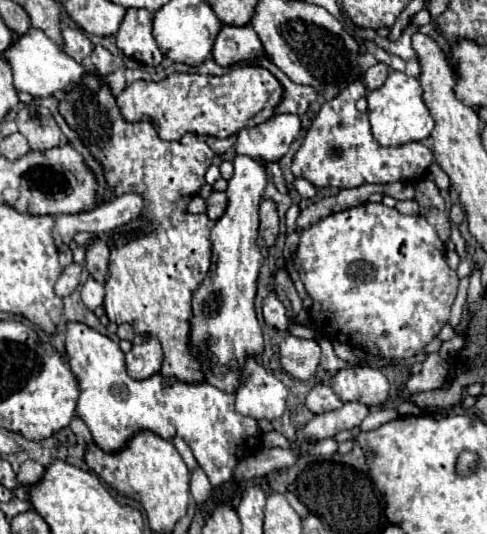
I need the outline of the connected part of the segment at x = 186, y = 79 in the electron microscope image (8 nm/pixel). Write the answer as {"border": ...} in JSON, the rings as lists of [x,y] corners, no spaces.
{"border":[[[247,65],[235,67],[221,77],[173,73],[157,83],[137,81],[125,87],[125,91],[117,97],[117,105],[125,121],[149,121],[163,141],[179,139],[185,133],[223,139],[239,133],[243,127],[253,127],[267,121],[279,105],[281,93],[281,83],[277,83],[269,71]]]}

